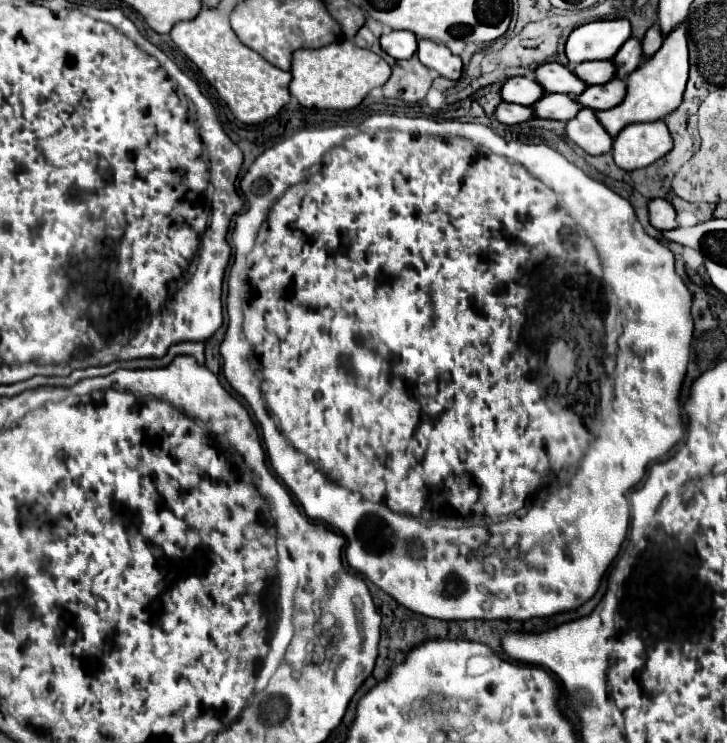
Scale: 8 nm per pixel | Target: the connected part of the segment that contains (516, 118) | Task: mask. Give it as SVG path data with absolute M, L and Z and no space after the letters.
M502 102L500 106L496 106L494 110L494 118L500 122L500 124L520 124L520 122L526 122L532 118L532 110L528 106L516 106L516 104L506 104Z

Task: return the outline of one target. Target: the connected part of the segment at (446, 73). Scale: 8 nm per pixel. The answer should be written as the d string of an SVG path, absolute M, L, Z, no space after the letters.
M432 40L418 42L418 58L426 68L436 70L444 78L458 80L462 74L462 60L460 56L452 54L444 44L436 44Z

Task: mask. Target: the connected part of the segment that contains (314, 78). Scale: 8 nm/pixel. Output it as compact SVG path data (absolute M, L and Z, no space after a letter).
M342 40L318 50L296 50L290 72L290 94L304 108L350 110L356 108L372 88L382 86L390 78L392 70L378 54L354 46L350 40Z

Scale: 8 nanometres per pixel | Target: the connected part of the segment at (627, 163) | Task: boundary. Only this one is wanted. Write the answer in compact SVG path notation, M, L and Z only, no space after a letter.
M662 120L630 124L616 138L612 146L614 162L622 170L638 170L656 162L672 150L672 136Z

